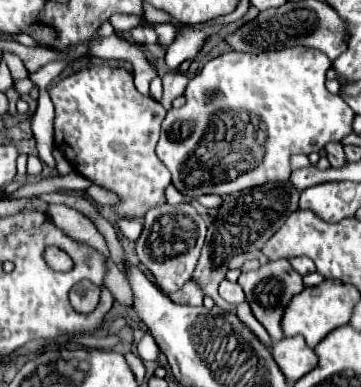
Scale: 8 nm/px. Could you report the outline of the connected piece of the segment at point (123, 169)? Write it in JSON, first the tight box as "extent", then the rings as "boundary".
{"extent":[49,63,171,217],"boundary":[[[95,63],[79,69],[77,73],[57,81],[49,87],[55,105],[55,145],[65,153],[77,173],[117,193],[123,201],[115,205],[121,217],[143,217],[151,207],[163,205],[163,189],[171,183],[171,175],[155,153],[159,127],[165,119],[165,109],[151,97],[143,97],[133,85],[133,73],[125,67],[111,63]]]}

